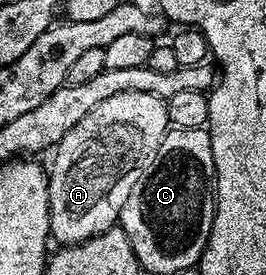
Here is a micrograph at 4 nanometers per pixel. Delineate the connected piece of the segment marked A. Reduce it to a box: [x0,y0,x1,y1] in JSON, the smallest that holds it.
[48,92,169,246]

